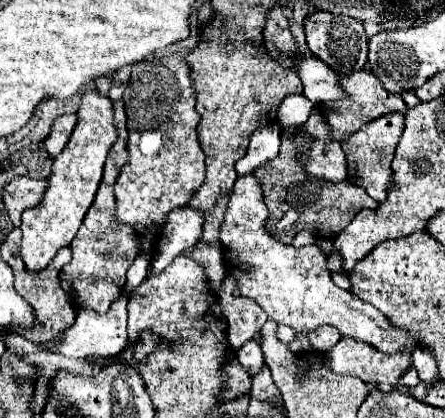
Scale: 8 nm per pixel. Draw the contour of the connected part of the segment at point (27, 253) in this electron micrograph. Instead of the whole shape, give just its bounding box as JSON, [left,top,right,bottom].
[19,90,117,272]

